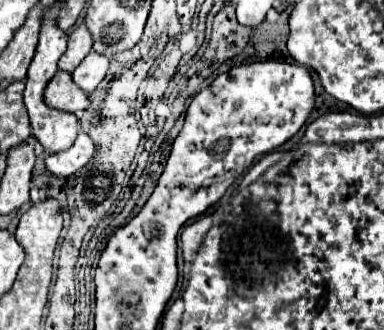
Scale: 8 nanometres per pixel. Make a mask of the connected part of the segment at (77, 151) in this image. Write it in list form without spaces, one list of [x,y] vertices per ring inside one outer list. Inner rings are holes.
[[[79,132],[75,144],[65,150],[65,152],[57,152],[45,158],[45,166],[53,176],[65,178],[75,174],[79,168],[83,168],[93,156],[93,142],[85,132]]]

